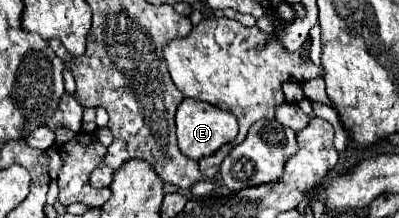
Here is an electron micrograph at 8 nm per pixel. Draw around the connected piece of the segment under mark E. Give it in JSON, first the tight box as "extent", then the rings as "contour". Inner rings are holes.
{"extent":[176,98,238,160],"contour":[[[190,98],[182,100],[182,104],[178,106],[178,112],[176,112],[178,146],[192,160],[200,160],[204,156],[214,154],[218,148],[232,142],[236,138],[236,134],[238,134],[238,120],[232,112],[226,112],[226,110],[220,110],[212,104],[208,104],[208,102],[190,100]]]}

